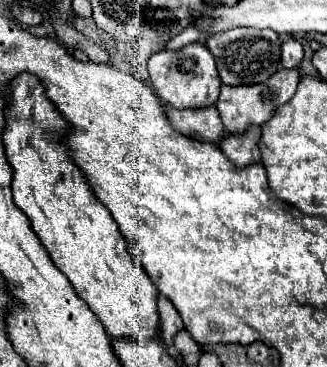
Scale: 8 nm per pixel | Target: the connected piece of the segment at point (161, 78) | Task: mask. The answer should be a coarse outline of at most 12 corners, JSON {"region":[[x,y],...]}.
{"region":[[200,42],[148,60],[158,98],[208,108],[222,86]]}

